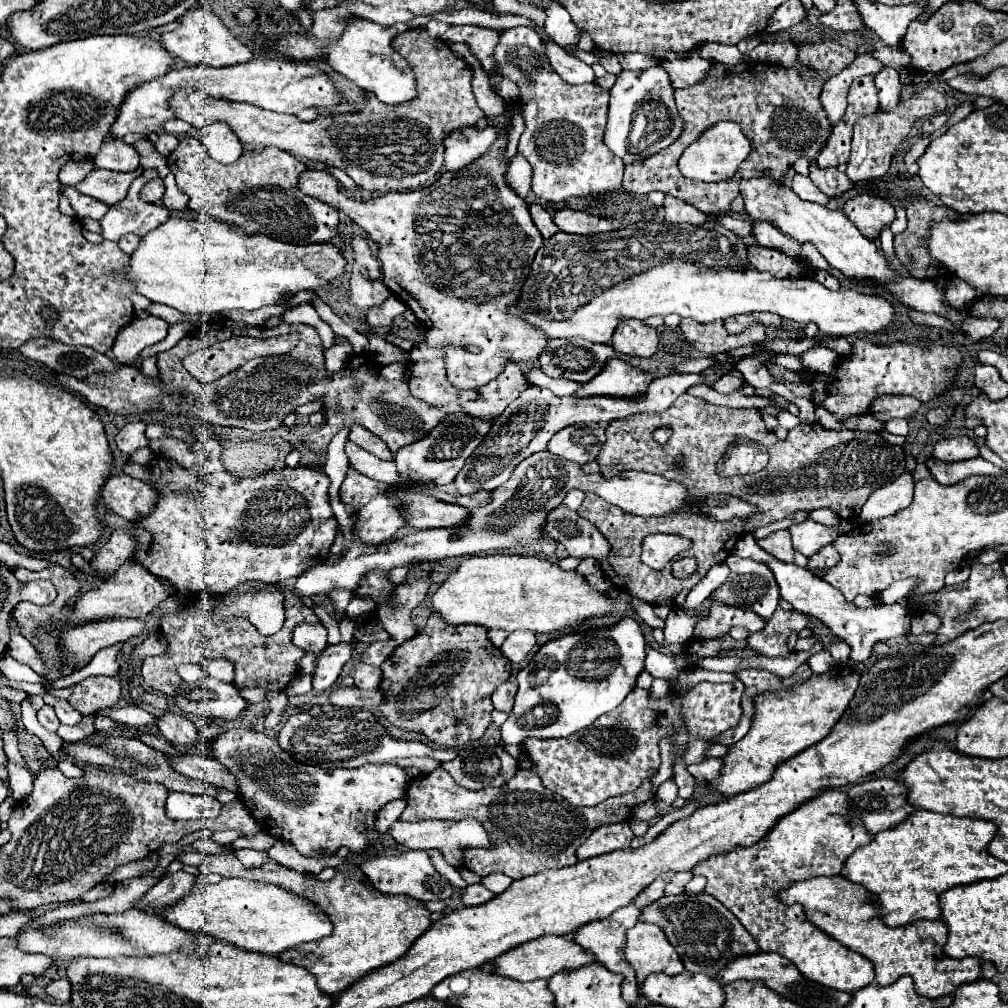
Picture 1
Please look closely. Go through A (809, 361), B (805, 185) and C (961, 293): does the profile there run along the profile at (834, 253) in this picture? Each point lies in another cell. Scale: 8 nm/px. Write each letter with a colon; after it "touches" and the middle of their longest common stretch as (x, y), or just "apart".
A: apart
B: touches (803, 198)
C: touches (950, 305)

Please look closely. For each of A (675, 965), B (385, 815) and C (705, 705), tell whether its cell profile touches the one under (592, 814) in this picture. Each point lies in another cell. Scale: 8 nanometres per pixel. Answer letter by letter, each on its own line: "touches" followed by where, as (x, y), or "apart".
A: apart
B: touches (404, 807)
C: touches (582, 805)

